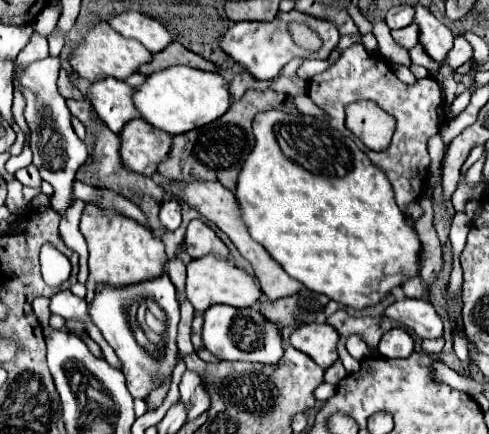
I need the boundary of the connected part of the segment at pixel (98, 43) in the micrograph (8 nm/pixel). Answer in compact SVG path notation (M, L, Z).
M100 23L94 29L90 29L84 37L84 43L78 45L74 51L70 63L76 69L80 77L86 77L88 81L100 81L104 77L114 77L114 79L128 79L134 75L140 65L152 61L152 53L138 41L134 39L124 39L120 33L116 33L108 23Z

